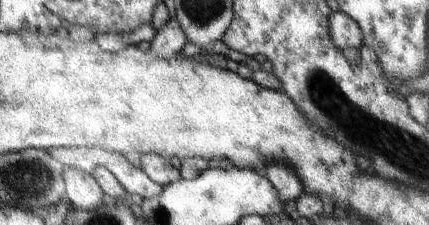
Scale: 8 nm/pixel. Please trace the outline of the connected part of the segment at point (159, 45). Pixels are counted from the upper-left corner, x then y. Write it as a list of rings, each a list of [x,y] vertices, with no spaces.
[[[171,17],[165,26],[157,32],[158,38],[147,47],[153,55],[162,59],[181,54],[183,47],[188,43],[179,21]]]

